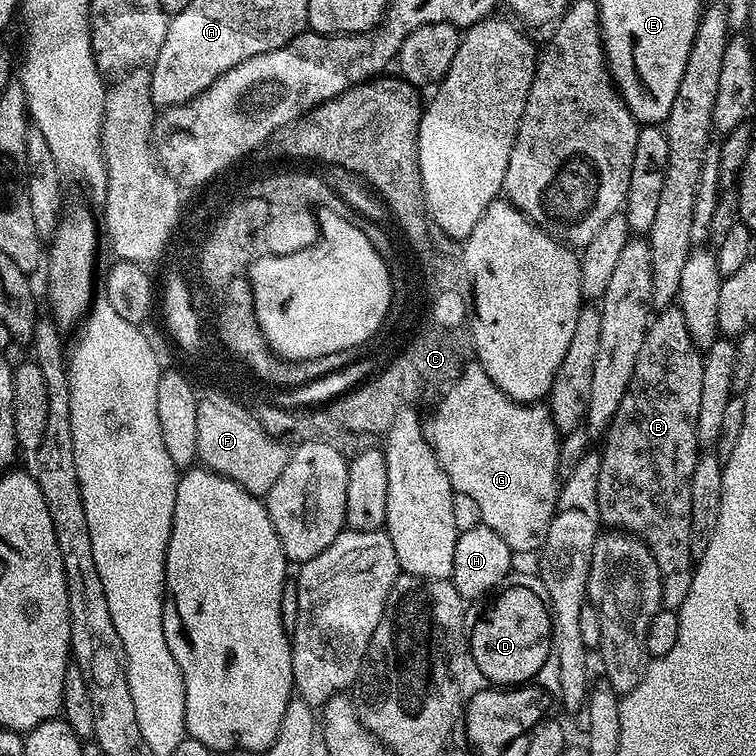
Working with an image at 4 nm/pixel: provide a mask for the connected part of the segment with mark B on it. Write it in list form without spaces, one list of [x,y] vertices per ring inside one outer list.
[[[669,306],[659,309],[658,315],[649,323],[648,332],[644,336],[642,342],[642,350],[638,350],[638,362],[634,362],[634,378],[630,378],[630,386],[626,386],[626,394],[622,394],[622,402],[618,406],[618,410],[612,416],[612,422],[608,425],[606,435],[603,437],[602,443],[604,448],[600,452],[600,473],[598,474],[598,510],[600,511],[601,525],[607,526],[612,530],[627,532],[631,535],[640,537],[644,545],[654,554],[654,562],[658,562],[658,570],[660,575],[664,577],[664,591],[666,593],[666,604],[669,609],[679,610],[682,602],[686,598],[686,594],[690,594],[690,586],[692,585],[692,573],[694,571],[694,553],[692,551],[692,519],[690,518],[690,478],[694,478],[694,466],[702,455],[702,449],[698,442],[698,405],[702,399],[702,366],[704,365],[704,357],[701,349],[697,348],[694,338],[690,338],[690,330],[686,330],[686,318],[682,318],[682,310],[678,306]]]

